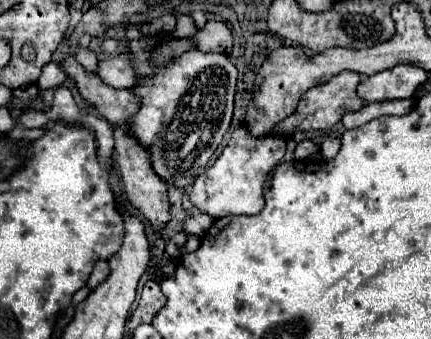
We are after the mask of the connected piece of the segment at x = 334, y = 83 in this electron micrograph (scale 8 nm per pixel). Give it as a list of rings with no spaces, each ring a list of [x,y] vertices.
[[[341,72],[339,76],[331,78],[327,84],[321,84],[317,88],[311,88],[309,92],[305,92],[305,96],[301,96],[297,110],[287,116],[285,120],[281,120],[279,124],[275,124],[275,128],[271,130],[271,134],[275,136],[293,136],[295,132],[305,132],[305,130],[327,130],[333,124],[337,124],[341,120],[341,116],[349,110],[359,110],[363,106],[361,98],[357,96],[355,88],[359,84],[361,76],[357,72]]]

